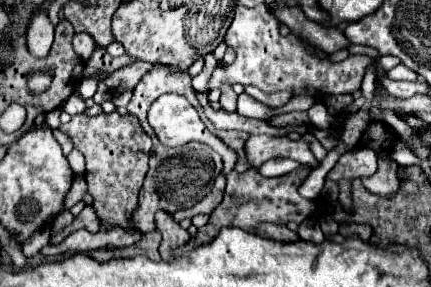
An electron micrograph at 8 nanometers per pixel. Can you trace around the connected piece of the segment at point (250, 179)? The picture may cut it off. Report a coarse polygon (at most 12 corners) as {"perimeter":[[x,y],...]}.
{"perimeter":[[311,166],[265,178],[257,170],[225,176],[223,202],[183,258],[223,226],[255,232],[261,222],[301,224],[319,210],[299,186]]}

